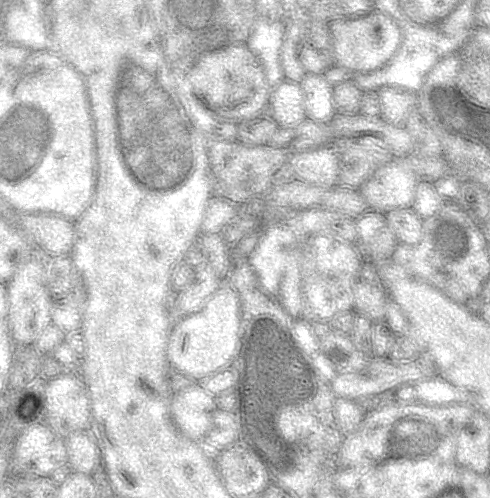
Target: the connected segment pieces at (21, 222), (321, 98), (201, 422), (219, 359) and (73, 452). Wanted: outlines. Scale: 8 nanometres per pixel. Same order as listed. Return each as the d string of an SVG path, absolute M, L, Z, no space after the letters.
M15 212L15 226L22 226L30 232L37 243L51 256L70 256L75 239L74 221L59 215L45 212Z
M306 73L299 83L303 93L306 118L329 122L336 114L333 104L333 86L323 74Z
M198 383L173 395L173 422L179 432L188 439L203 443L212 426L216 410L215 397L202 389Z
M223 284L198 312L172 324L167 345L170 366L196 382L224 367L232 366L239 327L239 297L234 289Z
M89 430L72 432L65 439L68 462L74 472L91 475L100 464L100 449Z

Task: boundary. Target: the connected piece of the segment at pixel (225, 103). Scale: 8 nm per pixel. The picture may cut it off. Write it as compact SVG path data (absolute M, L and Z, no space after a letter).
M233 43L204 53L186 76L196 102L218 119L238 124L259 116L269 101L271 89L263 67L246 43Z

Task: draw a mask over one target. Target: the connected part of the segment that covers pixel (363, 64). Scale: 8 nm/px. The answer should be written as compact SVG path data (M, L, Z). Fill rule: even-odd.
M375 9L360 17L330 21L328 27L333 40L333 66L354 71L369 72L385 66L401 41L401 33L395 22Z

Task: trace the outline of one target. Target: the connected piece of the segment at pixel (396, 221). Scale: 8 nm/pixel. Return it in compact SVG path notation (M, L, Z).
M412 207L385 213L386 220L399 243L416 245L422 238L422 218Z

